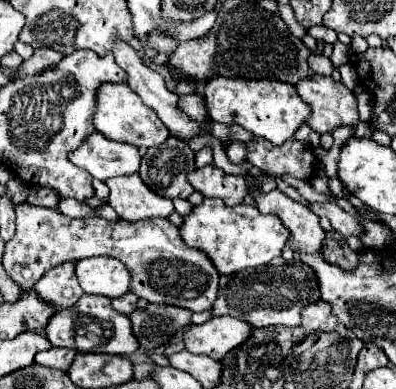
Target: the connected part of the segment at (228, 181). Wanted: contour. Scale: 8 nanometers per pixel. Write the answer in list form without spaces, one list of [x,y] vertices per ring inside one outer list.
[[[205,165],[191,171],[189,183],[203,197],[223,197],[227,205],[239,205],[247,195],[245,179],[241,175],[227,175],[215,165]]]

